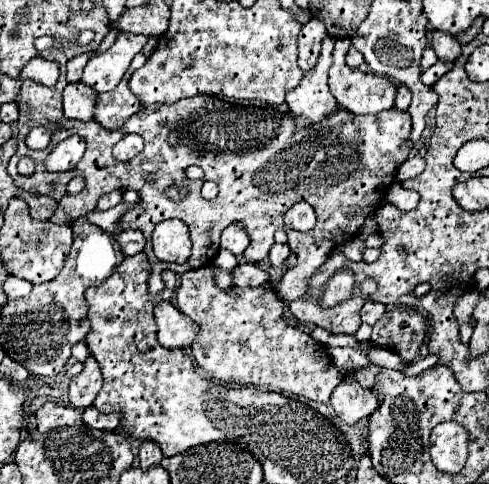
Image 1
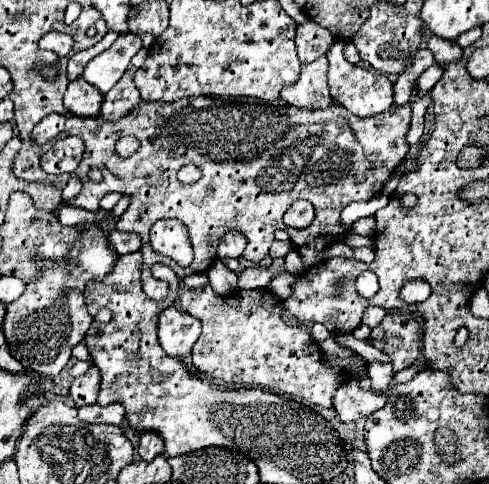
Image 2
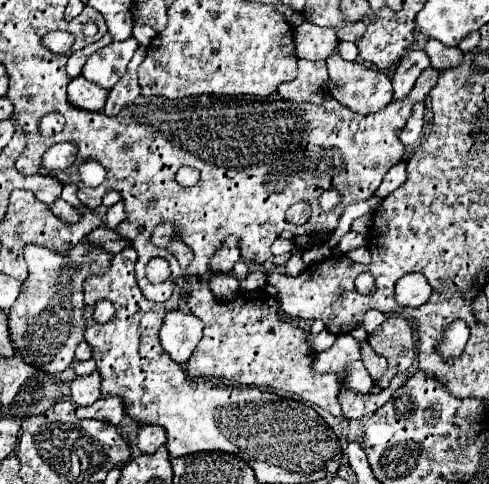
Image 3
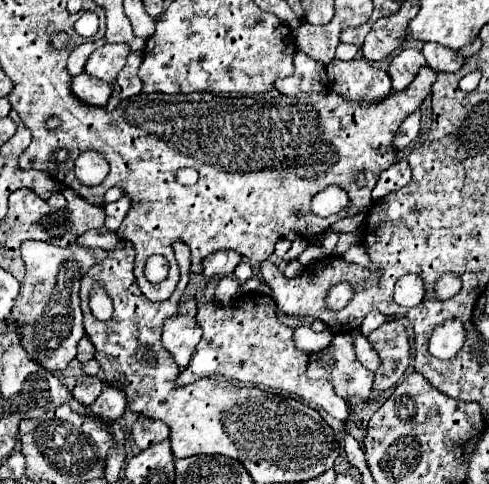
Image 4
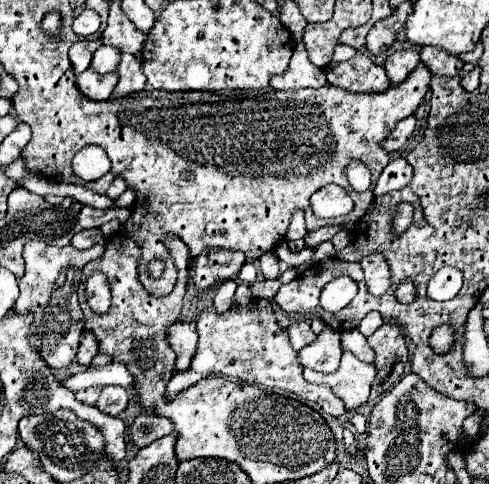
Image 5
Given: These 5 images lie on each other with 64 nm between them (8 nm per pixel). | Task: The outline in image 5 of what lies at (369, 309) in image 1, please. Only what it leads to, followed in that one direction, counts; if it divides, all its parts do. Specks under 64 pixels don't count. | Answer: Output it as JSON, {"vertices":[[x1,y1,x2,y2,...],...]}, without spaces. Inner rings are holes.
{"vertices":[[370,312,368,316,364,316,364,320,360,322,358,330,368,338,374,330,378,330,382,326,382,316,378,312]]}

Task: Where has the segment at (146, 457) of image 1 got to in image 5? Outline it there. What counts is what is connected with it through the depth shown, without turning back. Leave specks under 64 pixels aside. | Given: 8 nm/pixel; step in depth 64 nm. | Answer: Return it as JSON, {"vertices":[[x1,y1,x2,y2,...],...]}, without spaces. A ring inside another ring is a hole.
{"vertices":[[140,414,136,418,136,422,132,424,132,440,142,448,142,446,154,442,156,438,162,438,162,436,170,434,172,430,174,430,172,420,156,416,156,414,152,414,152,416]]}

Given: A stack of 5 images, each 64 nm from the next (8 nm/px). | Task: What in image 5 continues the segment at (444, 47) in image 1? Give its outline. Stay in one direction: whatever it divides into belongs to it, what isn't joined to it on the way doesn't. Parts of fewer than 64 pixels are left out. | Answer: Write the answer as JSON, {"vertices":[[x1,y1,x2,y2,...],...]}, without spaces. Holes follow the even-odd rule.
{"vertices":[[422,48,420,52,424,66,434,76,458,76,462,70,462,60,456,56,448,56,442,48]]}

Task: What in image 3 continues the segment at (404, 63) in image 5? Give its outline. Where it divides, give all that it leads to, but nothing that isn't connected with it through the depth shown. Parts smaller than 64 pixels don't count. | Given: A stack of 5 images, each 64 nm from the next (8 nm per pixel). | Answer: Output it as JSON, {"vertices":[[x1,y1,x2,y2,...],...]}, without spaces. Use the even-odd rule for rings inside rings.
{"vertices":[[408,50,400,64,396,64,392,74,392,86,394,86,394,98,404,98,412,90,416,78,424,68,430,66,430,60,424,50]]}

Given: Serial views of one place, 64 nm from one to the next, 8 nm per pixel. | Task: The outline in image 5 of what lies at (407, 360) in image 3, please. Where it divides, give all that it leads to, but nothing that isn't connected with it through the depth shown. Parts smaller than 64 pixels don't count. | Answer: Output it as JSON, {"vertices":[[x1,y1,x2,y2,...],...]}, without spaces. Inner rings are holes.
{"vertices":[[382,324,372,336,368,336,368,344,376,352,374,364,378,368,378,376,372,388,380,394,388,392,400,380,408,360,402,330,396,324]]}

